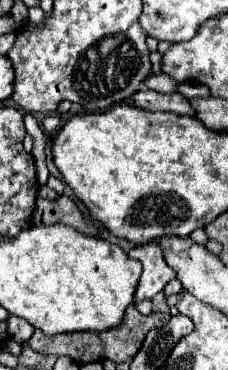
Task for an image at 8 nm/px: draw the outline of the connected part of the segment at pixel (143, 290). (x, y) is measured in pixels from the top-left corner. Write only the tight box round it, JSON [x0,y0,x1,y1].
[129,241,177,301]

